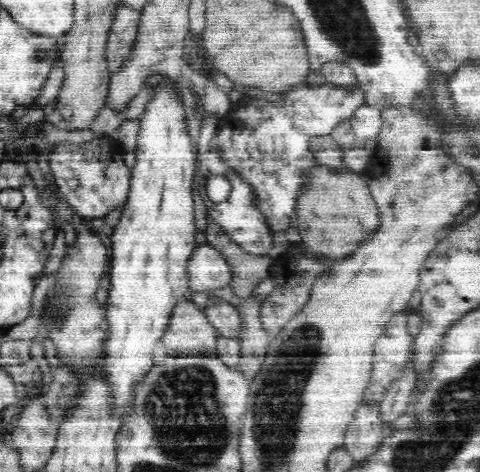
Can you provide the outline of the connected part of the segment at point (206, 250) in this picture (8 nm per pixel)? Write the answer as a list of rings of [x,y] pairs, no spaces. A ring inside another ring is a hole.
[[[197,244],[190,257],[187,271],[191,292],[214,291],[231,286],[235,279],[233,264],[213,244]]]

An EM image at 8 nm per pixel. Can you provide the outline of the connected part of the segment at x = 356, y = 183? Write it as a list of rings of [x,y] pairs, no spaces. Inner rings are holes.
[[[320,167],[310,176],[310,184],[298,201],[296,228],[301,242],[317,254],[327,256],[333,263],[347,260],[382,228],[382,217],[368,180],[363,173],[347,170],[334,172]]]

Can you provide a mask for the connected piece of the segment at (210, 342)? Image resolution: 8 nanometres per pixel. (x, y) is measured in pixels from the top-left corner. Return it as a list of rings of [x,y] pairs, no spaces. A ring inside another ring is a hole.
[[[191,298],[174,307],[170,324],[162,337],[162,344],[167,349],[168,355],[194,354],[204,357],[219,356],[216,353],[217,340],[222,337],[222,332],[209,320],[209,310],[209,307],[200,309]]]

